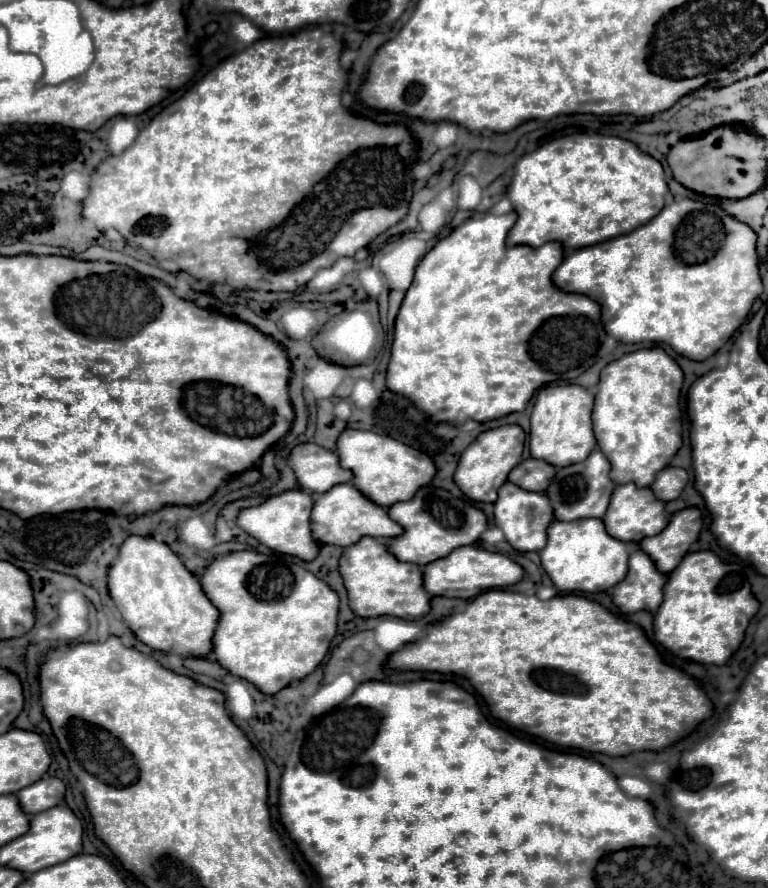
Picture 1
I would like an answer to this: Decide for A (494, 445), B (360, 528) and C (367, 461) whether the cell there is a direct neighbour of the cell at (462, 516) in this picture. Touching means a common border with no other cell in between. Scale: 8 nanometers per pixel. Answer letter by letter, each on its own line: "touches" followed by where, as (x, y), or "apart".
A: touches (469, 499)
B: touches (395, 522)
C: touches (410, 498)

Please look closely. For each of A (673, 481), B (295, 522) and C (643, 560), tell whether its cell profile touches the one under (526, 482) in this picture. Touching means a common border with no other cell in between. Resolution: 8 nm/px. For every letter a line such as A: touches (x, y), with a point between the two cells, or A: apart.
A: apart
B: apart
C: apart

